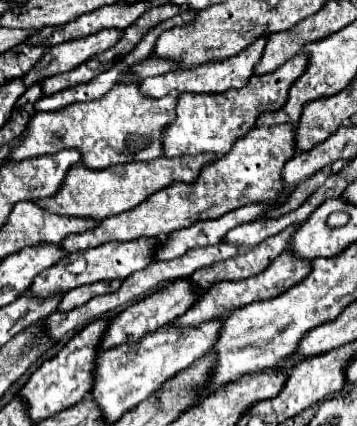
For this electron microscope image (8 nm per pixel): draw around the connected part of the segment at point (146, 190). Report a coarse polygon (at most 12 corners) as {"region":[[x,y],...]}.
{"region":[[213,154],[129,162],[91,172],[75,164],[55,214],[91,218],[133,210],[171,182],[193,182]]}

